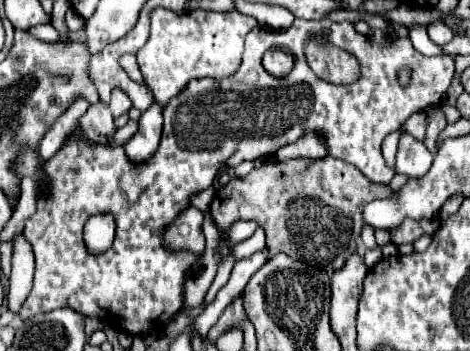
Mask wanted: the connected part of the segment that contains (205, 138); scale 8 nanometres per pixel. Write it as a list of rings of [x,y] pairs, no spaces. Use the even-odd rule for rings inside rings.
[[[296,19],[294,25],[292,25],[290,29],[286,29],[286,31],[272,31],[272,29],[260,27],[260,25],[254,27],[254,29],[246,35],[244,59],[242,59],[242,65],[240,65],[240,69],[236,71],[236,75],[232,75],[232,77],[228,77],[228,79],[198,79],[198,81],[190,81],[188,87],[186,87],[184,91],[180,91],[180,95],[176,95],[174,99],[170,99],[170,103],[164,107],[164,133],[162,133],[160,147],[158,147],[158,151],[156,151],[148,161],[144,161],[144,163],[132,163],[132,161],[126,157],[122,145],[116,145],[116,147],[114,147],[114,145],[98,145],[98,143],[92,143],[92,141],[78,129],[78,131],[74,131],[74,133],[66,139],[66,143],[62,145],[62,149],[60,149],[52,159],[48,159],[48,161],[44,163],[44,173],[46,173],[46,179],[48,179],[46,191],[44,191],[44,193],[38,191],[38,195],[36,195],[38,209],[36,209],[36,213],[34,213],[30,219],[26,219],[26,225],[24,225],[24,237],[32,243],[34,255],[36,255],[36,275],[34,275],[34,287],[32,287],[28,299],[24,301],[22,309],[20,309],[20,319],[22,319],[22,321],[28,321],[28,319],[32,319],[32,317],[38,315],[38,313],[50,313],[50,311],[60,309],[60,307],[72,307],[72,309],[76,309],[78,313],[86,315],[86,317],[98,317],[98,319],[102,319],[104,323],[108,323],[110,327],[114,327],[114,329],[120,327],[120,329],[124,329],[124,331],[130,333],[130,335],[154,333],[158,327],[170,323],[170,321],[174,319],[174,315],[180,313],[182,301],[184,301],[184,281],[186,281],[186,275],[190,273],[190,269],[194,269],[194,267],[202,261],[202,255],[204,255],[204,253],[196,255],[196,253],[192,253],[192,251],[172,251],[172,249],[168,249],[166,243],[164,243],[164,233],[166,233],[166,229],[172,225],[172,221],[190,205],[190,199],[192,199],[194,195],[198,195],[200,191],[212,187],[212,181],[218,177],[218,173],[220,173],[222,167],[226,167],[226,165],[232,163],[232,161],[238,165],[238,163],[242,163],[242,161],[256,161],[256,159],[260,159],[260,157],[272,157],[278,149],[282,149],[282,147],[286,147],[286,145],[290,145],[290,143],[294,143],[294,141],[298,141],[304,133],[310,133],[310,131],[312,131],[312,133],[316,133],[318,137],[322,137],[322,139],[326,141],[328,155],[352,163],[354,167],[358,167],[358,169],[360,169],[370,181],[374,181],[374,183],[390,183],[392,177],[394,177],[394,171],[386,167],[384,157],[382,157],[382,151],[380,151],[380,145],[382,145],[384,137],[386,137],[388,133],[392,133],[392,131],[400,131],[400,127],[404,125],[404,121],[406,121],[412,113],[418,113],[418,111],[424,111],[424,109],[428,109],[428,107],[438,105],[438,103],[444,99],[444,95],[446,95],[446,91],[448,91],[448,87],[450,87],[450,83],[452,83],[452,77],[454,77],[454,61],[452,61],[452,59],[448,59],[448,57],[424,57],[422,53],[418,53],[418,51],[412,47],[412,41],[410,41],[408,37],[404,37],[404,39],[392,39],[392,41],[384,41],[384,43],[374,43],[374,41],[370,41],[366,35],[356,33],[354,27],[352,27],[352,23],[346,23],[346,21],[344,21],[344,23],[332,23],[330,19],[320,19],[320,21]],[[322,29],[330,29],[328,39],[330,39],[332,43],[336,43],[340,49],[350,51],[350,53],[360,61],[360,79],[358,79],[356,83],[350,83],[350,85],[334,85],[334,83],[328,83],[328,81],[322,81],[320,77],[316,77],[316,75],[312,73],[312,69],[308,67],[308,63],[306,63],[306,59],[304,59],[304,43],[306,43],[306,39],[308,39],[310,35],[320,35]],[[272,47],[290,49],[290,53],[294,55],[294,69],[292,69],[286,77],[276,79],[276,77],[272,77],[270,73],[266,73],[264,67],[262,67],[262,61],[260,61],[260,59],[262,59],[264,51],[268,51],[268,49],[272,49]],[[402,67],[410,67],[410,71],[412,71],[408,85],[400,85],[398,71],[400,71]],[[98,213],[112,213],[114,219],[116,219],[118,229],[116,229],[116,241],[114,241],[114,245],[112,245],[106,253],[92,255],[92,253],[86,249],[86,245],[84,245],[82,227],[84,227],[84,223],[86,223],[88,217],[98,215]]]

